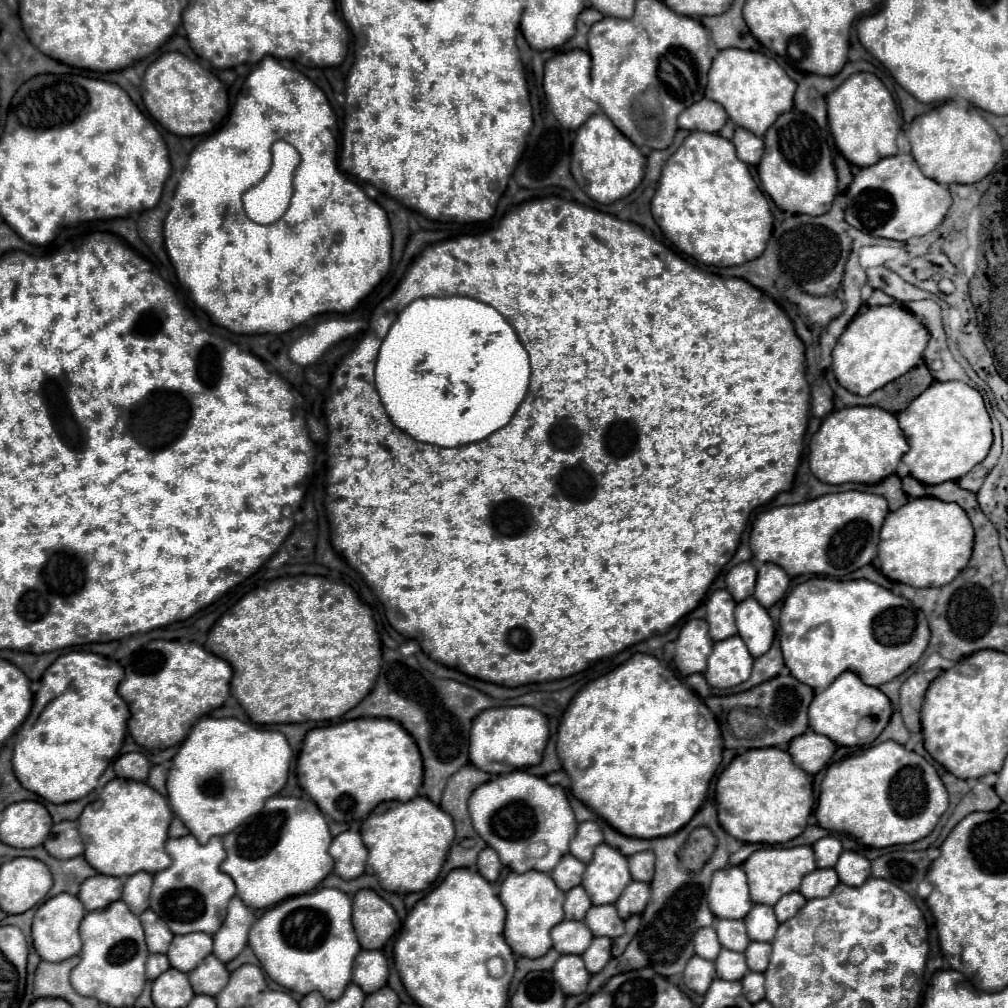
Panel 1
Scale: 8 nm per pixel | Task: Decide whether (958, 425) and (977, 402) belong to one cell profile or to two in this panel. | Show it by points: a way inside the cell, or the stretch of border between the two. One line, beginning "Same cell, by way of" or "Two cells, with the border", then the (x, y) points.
Same cell, by way of (971, 410)

